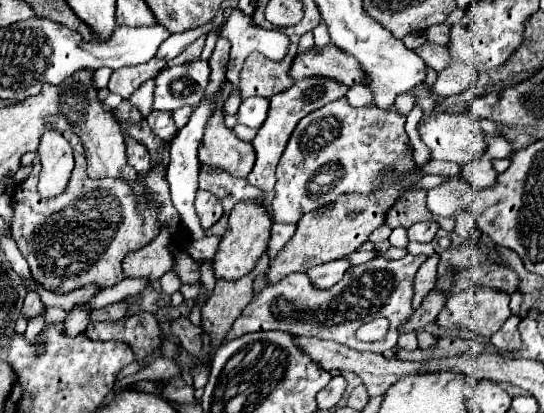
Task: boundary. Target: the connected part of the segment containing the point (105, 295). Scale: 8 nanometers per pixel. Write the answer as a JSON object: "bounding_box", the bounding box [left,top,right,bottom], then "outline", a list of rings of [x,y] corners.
{"bounding_box":[85,279,147,309],"outline":[[[147,279],[121,281],[121,283],[113,285],[113,287],[107,287],[107,289],[99,291],[97,297],[93,297],[93,299],[85,302],[85,307],[87,307],[87,309],[99,309],[99,307],[105,307],[105,305],[109,305],[109,303],[119,303],[121,299],[143,291],[145,285],[147,285]]]}

